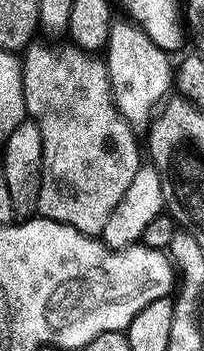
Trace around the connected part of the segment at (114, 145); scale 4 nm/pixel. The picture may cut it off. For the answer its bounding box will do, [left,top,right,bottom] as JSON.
[23,43,142,238]

